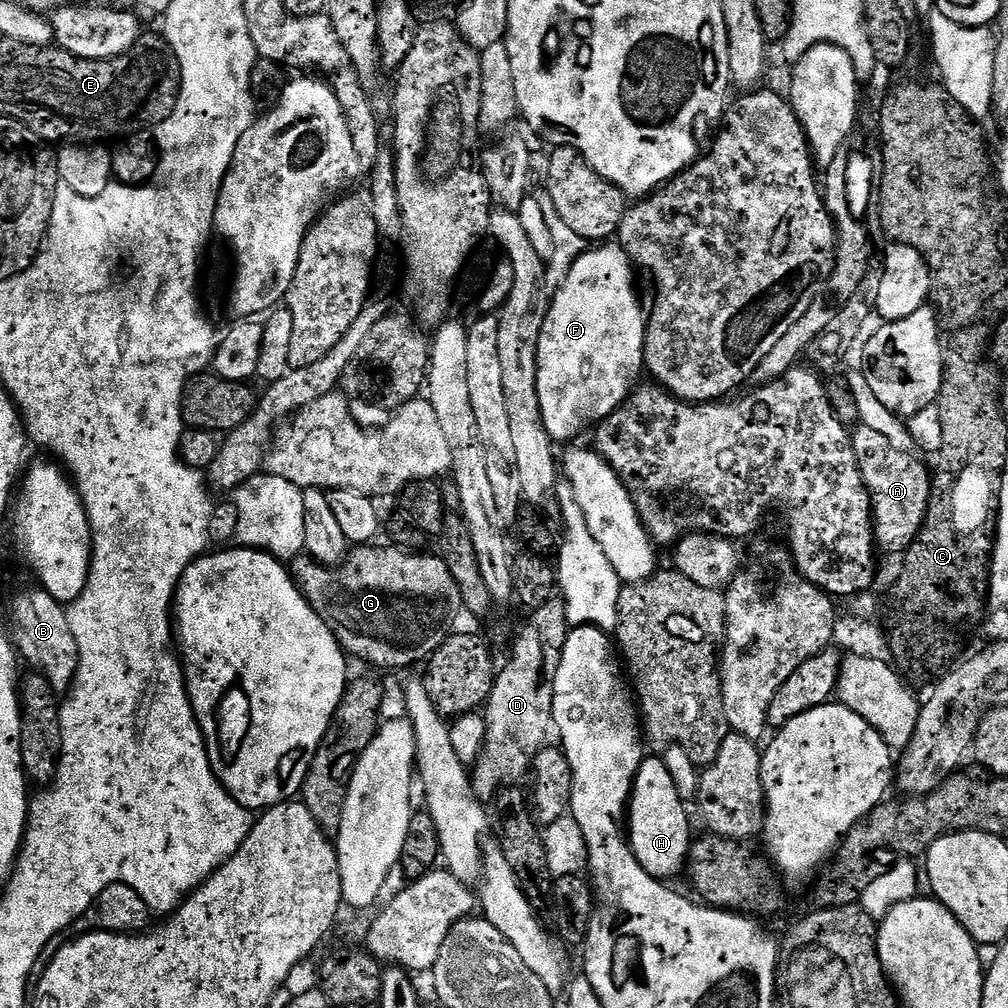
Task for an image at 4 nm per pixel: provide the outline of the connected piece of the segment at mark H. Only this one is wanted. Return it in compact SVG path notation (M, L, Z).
M649 755L640 764L632 786L632 798L628 806L626 817L626 832L630 837L632 853L638 858L642 870L650 874L655 880L661 882L671 881L671 876L676 876L685 871L688 858L688 849L691 848L694 839L692 828L688 825L688 812L685 800L680 797L674 786L674 780L670 778L670 770L666 770L663 759L659 755Z

